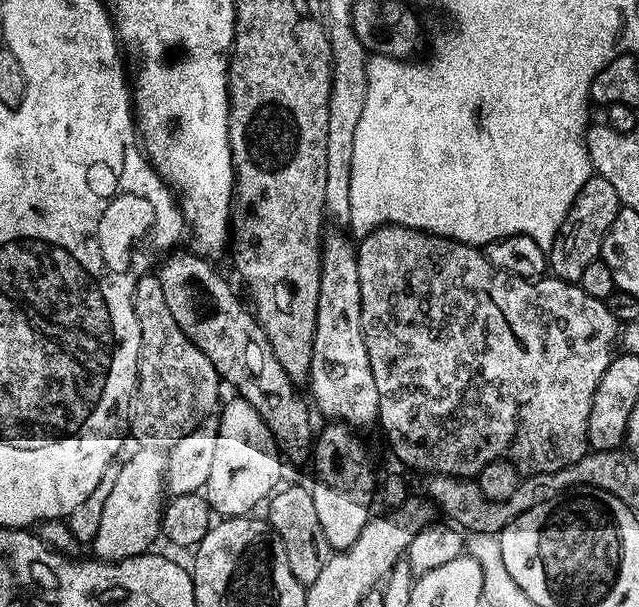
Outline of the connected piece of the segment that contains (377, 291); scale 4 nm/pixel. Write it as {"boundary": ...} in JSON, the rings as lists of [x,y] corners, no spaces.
{"boundary":[[[380,226],[377,230],[372,230],[368,236],[360,239],[356,247],[357,263],[359,264],[359,292],[361,293],[361,311],[363,312],[363,336],[365,337],[365,347],[367,356],[370,357],[371,373],[375,378],[375,385],[379,394],[378,419],[379,427],[383,433],[389,437],[389,446],[393,449],[393,454],[405,466],[410,466],[413,470],[426,470],[426,475],[447,474],[452,478],[472,479],[481,473],[487,464],[492,462],[507,461],[512,462],[522,475],[550,474],[556,470],[567,468],[575,464],[590,449],[589,444],[589,417],[591,416],[591,400],[595,396],[595,388],[599,388],[599,380],[603,380],[603,372],[611,364],[615,357],[615,347],[619,342],[618,320],[608,311],[604,301],[595,296],[587,296],[579,284],[565,282],[562,278],[546,276],[536,280],[520,278],[514,274],[503,272],[495,268],[485,259],[484,253],[478,247],[468,246],[466,242],[456,242],[453,238],[440,238],[437,234],[429,234],[426,230],[412,230],[406,226]]]}

